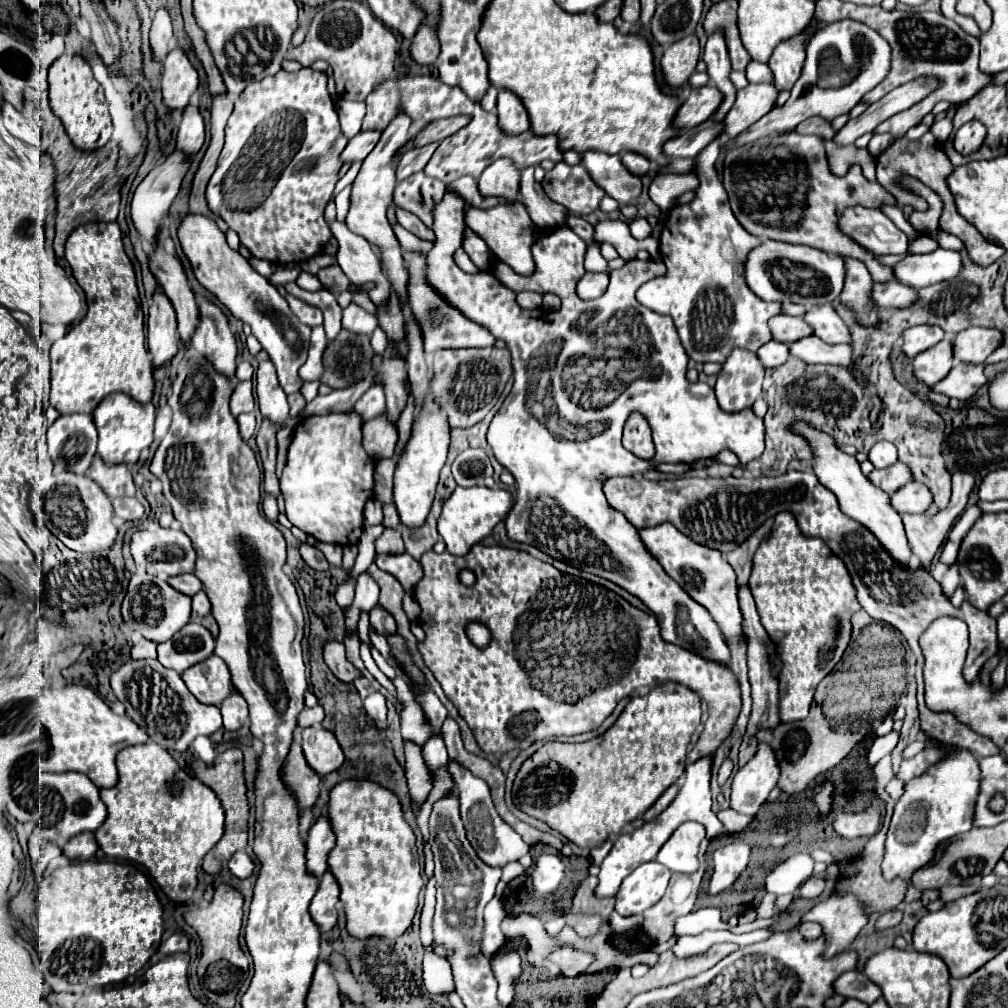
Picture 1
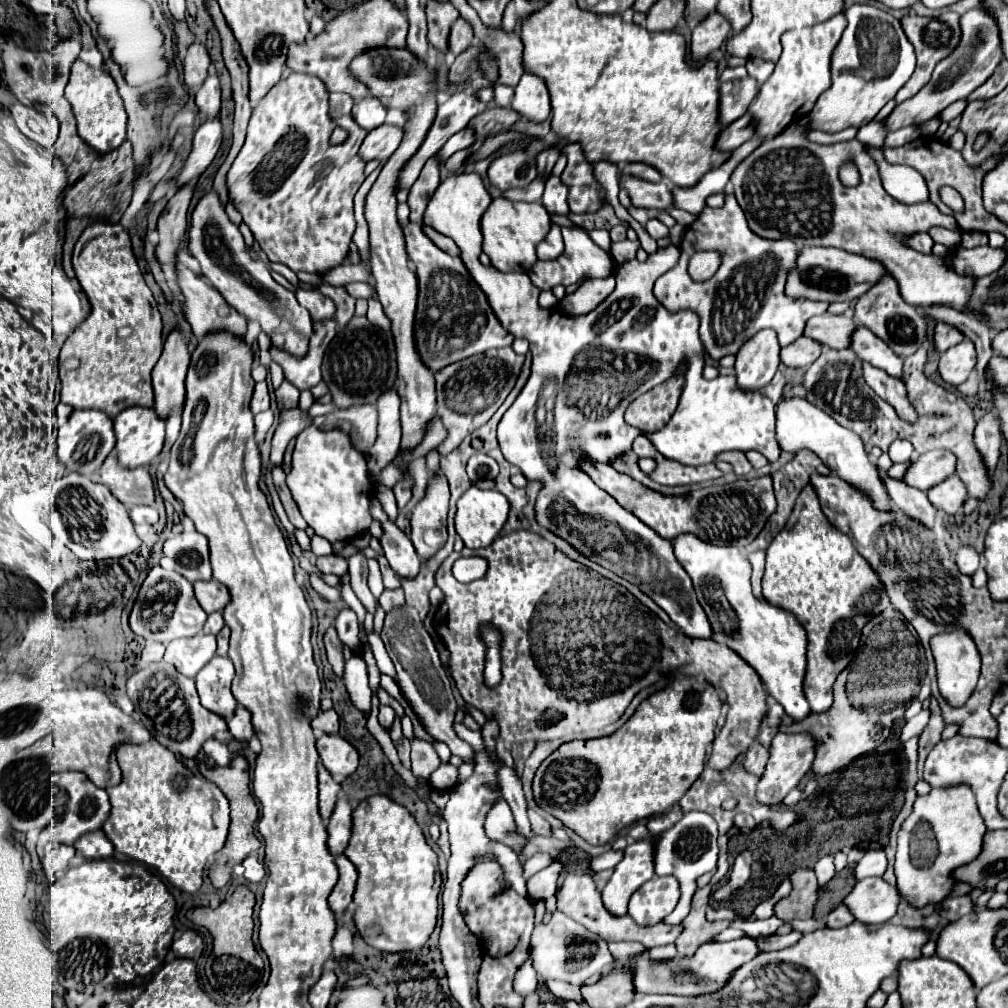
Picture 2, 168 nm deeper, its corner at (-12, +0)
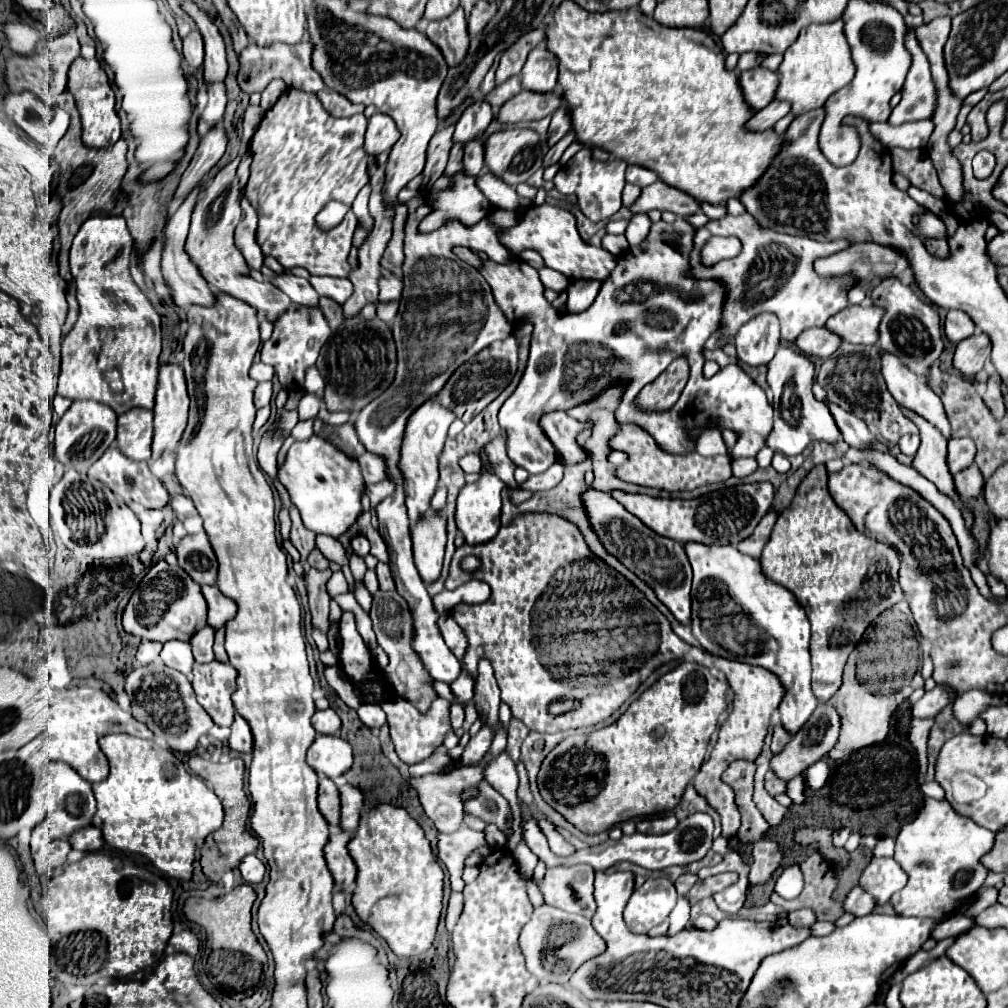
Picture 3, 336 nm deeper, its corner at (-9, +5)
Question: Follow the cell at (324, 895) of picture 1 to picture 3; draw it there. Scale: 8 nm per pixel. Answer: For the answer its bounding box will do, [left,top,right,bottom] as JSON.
[324,830,356,890]

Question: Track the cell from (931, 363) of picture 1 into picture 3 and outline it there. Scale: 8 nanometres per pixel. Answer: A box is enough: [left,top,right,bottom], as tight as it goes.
[954,332,992,378]

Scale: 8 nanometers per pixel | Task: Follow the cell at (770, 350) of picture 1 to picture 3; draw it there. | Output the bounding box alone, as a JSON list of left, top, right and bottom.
[796,326,842,358]

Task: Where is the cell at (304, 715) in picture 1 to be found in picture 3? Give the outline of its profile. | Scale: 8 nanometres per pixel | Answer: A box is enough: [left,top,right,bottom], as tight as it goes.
[312,708,340,734]

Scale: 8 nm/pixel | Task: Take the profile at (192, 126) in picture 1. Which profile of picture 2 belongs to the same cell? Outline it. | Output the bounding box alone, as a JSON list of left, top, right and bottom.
[195,71,221,121]

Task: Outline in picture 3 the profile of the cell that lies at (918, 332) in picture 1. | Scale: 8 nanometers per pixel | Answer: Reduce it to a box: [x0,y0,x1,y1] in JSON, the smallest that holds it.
[944,310,976,342]

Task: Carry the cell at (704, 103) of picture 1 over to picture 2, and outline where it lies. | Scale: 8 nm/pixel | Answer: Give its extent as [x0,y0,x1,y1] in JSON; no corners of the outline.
[719,77,757,125]

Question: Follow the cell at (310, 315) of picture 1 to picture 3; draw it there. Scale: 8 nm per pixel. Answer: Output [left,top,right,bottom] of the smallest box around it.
[272,272,320,306]

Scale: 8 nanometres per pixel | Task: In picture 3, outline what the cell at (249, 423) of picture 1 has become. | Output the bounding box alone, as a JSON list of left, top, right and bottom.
[253,406,271,437]

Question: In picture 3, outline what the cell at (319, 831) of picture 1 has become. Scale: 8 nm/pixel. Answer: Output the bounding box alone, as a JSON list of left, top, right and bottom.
[340,784,364,830]

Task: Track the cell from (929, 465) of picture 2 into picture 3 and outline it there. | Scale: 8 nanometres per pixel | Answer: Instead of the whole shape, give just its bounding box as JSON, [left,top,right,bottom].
[948,438,976,474]

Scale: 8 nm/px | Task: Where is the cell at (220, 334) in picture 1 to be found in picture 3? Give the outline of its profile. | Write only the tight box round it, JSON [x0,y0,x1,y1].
[160,186,214,308]

